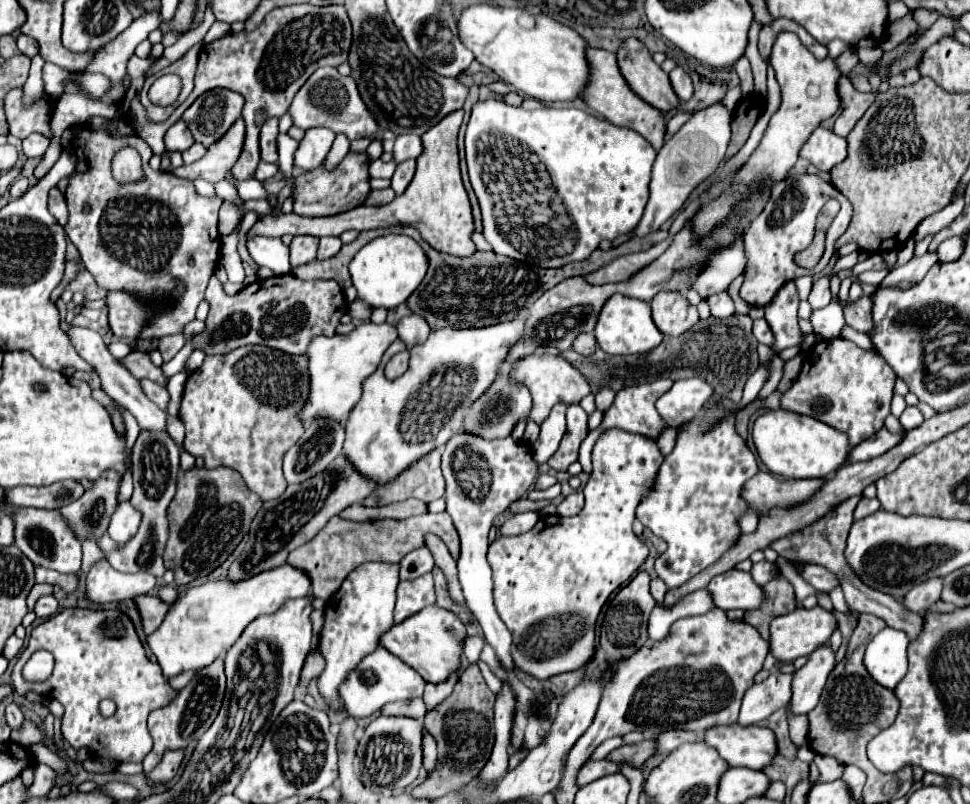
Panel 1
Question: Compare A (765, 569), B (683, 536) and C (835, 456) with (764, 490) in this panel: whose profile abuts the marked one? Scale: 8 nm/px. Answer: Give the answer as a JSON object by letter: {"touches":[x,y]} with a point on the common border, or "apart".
{"A":"apart","B":{"touches":[743,488]},"C":{"touches":[795,478]}}

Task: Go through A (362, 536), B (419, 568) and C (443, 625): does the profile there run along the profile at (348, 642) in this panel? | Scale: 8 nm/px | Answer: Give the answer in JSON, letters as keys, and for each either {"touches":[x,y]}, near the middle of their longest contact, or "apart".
{"A":{"touches":[356,568]},"B":{"touches":[399,571]},"C":{"touches":[384,632]}}

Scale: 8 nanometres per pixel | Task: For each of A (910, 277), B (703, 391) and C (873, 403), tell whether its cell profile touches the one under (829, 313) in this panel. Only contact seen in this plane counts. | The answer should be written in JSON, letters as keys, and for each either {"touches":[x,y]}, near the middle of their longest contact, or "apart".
{"A":"apart","B":"apart","C":{"touches":[831,338]}}

